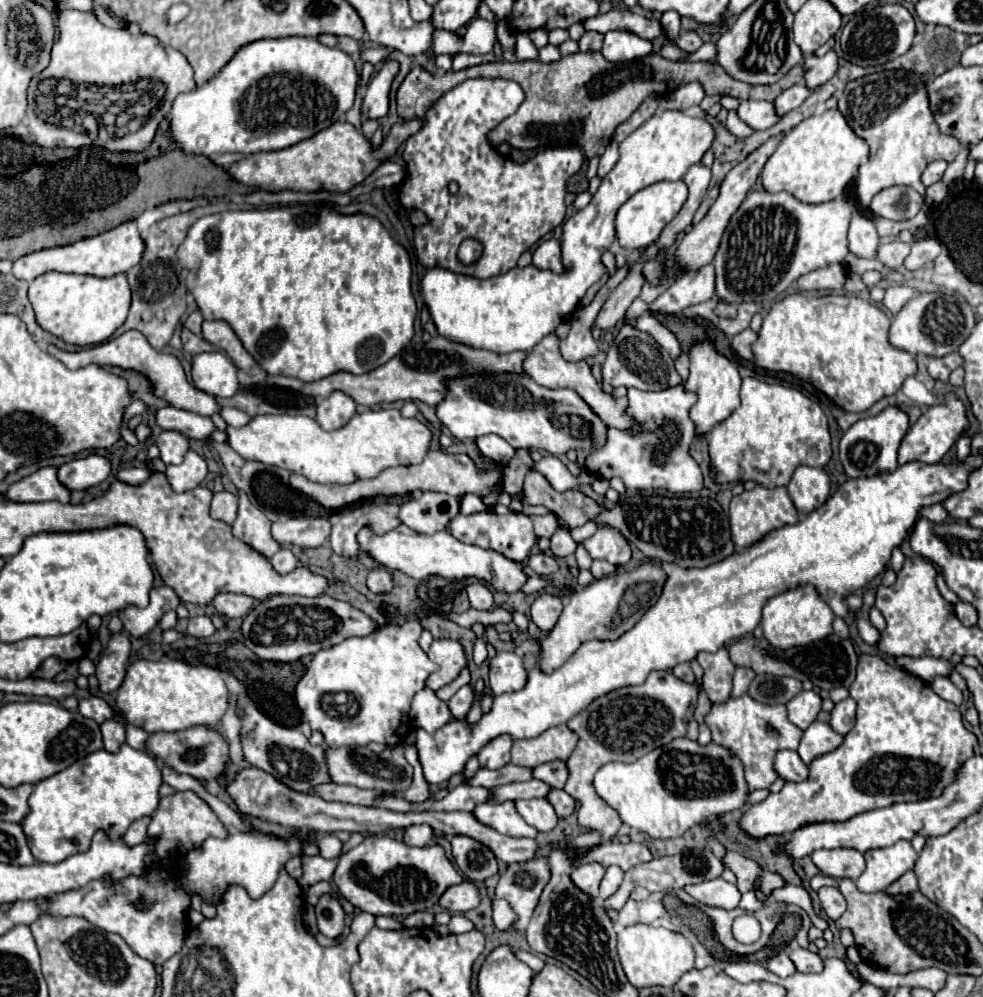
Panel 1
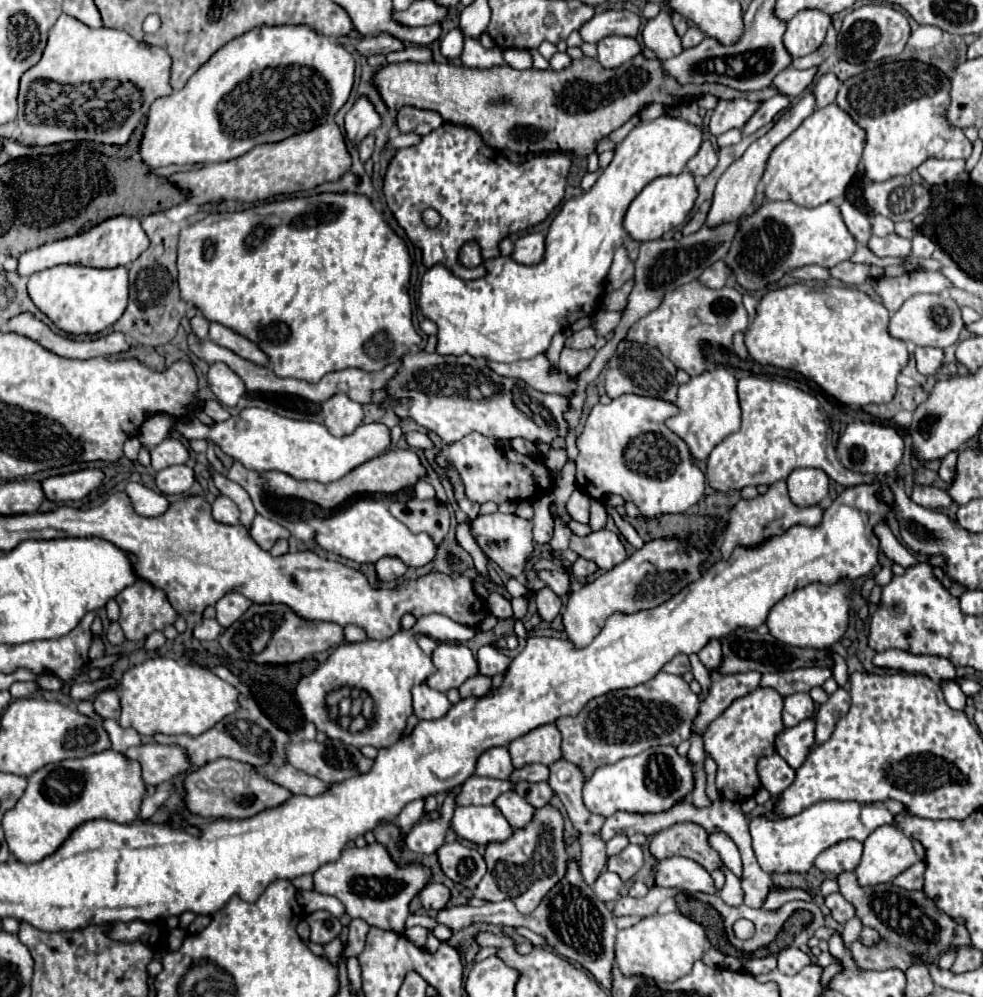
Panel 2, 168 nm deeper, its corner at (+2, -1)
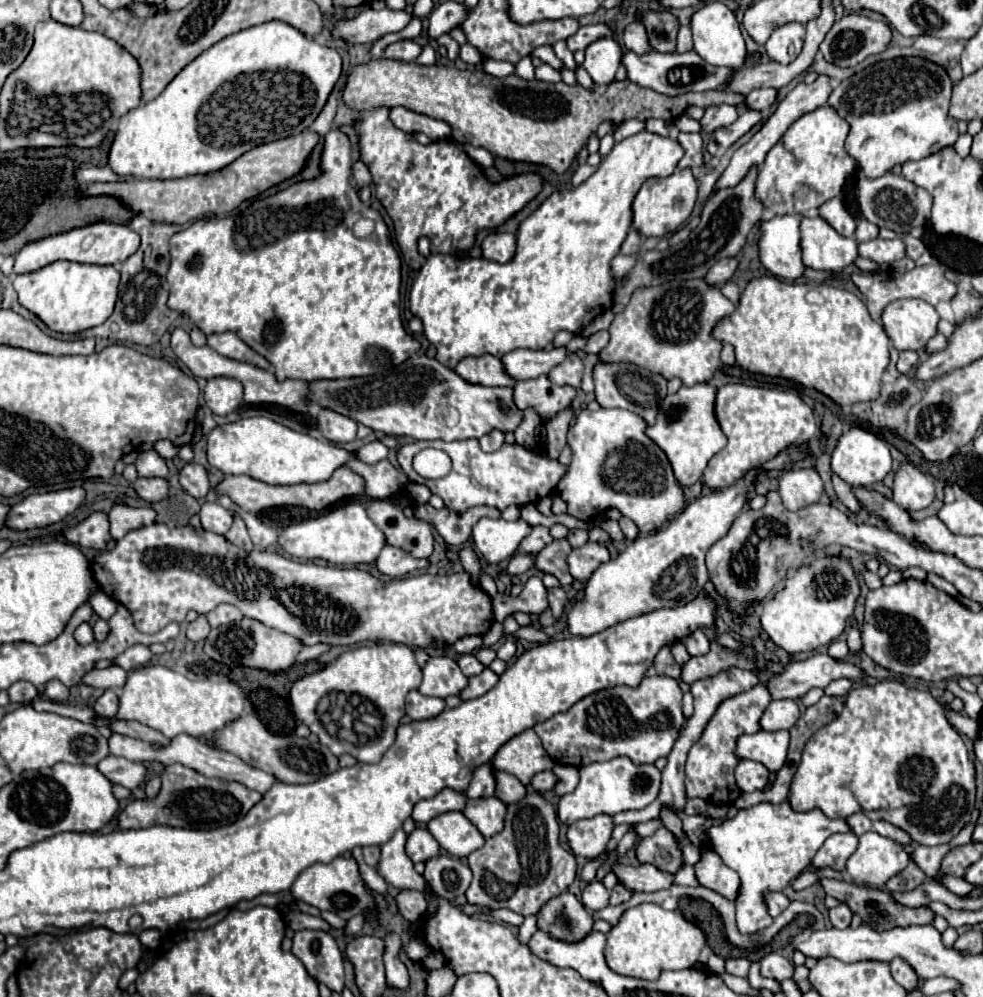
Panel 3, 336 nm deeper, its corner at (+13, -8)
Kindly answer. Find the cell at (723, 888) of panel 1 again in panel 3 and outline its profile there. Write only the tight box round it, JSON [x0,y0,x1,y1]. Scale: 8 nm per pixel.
[611,862,673,892]

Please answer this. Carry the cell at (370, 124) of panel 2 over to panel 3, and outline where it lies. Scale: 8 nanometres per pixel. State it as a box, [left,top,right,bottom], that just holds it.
[167,130,421,380]

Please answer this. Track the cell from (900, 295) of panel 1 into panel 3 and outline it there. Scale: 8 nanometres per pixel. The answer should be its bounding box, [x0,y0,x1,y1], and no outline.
[851,264,957,322]

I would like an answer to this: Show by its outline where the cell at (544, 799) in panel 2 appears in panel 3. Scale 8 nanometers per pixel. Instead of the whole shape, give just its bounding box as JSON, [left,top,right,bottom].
[493,768,527,804]

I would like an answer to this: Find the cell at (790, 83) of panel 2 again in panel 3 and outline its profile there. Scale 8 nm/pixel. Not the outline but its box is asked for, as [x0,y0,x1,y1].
[745,88,775,112]

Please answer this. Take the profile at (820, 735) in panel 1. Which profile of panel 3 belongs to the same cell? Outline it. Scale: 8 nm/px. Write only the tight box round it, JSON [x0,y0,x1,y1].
[735,730,789,772]

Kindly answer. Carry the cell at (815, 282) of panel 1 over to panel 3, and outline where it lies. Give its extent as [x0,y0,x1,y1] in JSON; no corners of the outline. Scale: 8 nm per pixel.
[759,214,803,280]

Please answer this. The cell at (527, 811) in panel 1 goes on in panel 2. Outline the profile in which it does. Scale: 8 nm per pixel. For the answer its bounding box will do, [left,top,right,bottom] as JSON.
[494,791,534,829]

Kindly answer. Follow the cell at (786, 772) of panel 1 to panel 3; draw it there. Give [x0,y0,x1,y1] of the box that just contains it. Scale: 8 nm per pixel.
[735,760,769,792]

